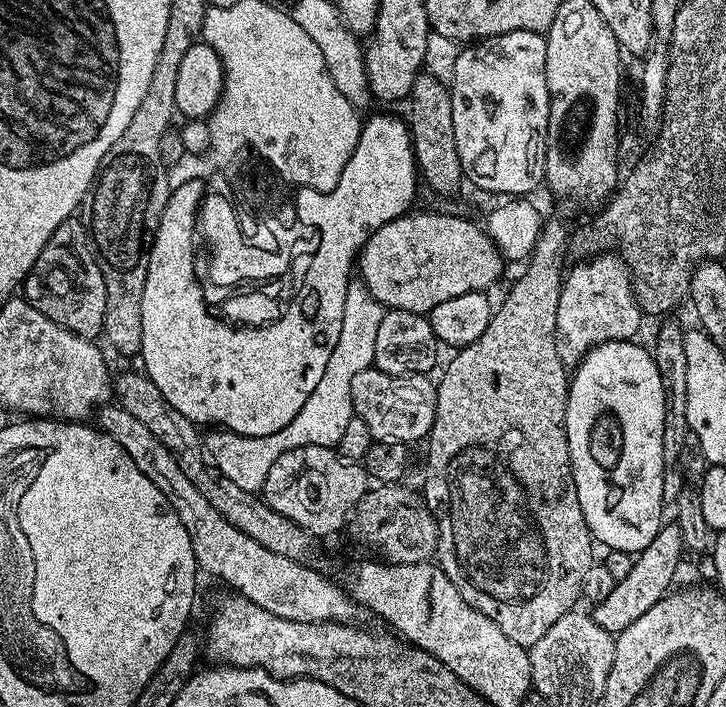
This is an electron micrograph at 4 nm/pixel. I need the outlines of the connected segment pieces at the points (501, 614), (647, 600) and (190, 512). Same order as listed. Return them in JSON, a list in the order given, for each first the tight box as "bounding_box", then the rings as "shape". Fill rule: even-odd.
[{"bounding_box":[422,220,594,649],"shape":[[[552,220],[549,224],[547,221],[541,227],[534,250],[523,265],[524,273],[513,282],[512,289],[504,296],[504,301],[498,304],[493,311],[486,330],[482,330],[479,338],[453,355],[456,357],[449,362],[444,377],[438,380],[436,413],[432,428],[426,437],[428,465],[424,468],[422,495],[440,531],[440,541],[436,547],[438,566],[444,571],[446,578],[450,578],[454,586],[458,586],[458,594],[462,594],[462,598],[466,598],[466,602],[470,602],[474,610],[486,614],[486,618],[490,618],[490,622],[494,622],[494,626],[498,626],[498,630],[502,630],[502,634],[506,634],[510,642],[518,642],[518,646],[526,649],[531,648],[534,642],[538,642],[538,638],[542,638],[542,634],[546,634],[546,630],[550,630],[550,626],[554,626],[558,618],[562,618],[567,612],[577,607],[576,600],[581,599],[586,570],[589,570],[594,563],[592,532],[586,526],[586,518],[578,502],[578,490],[572,473],[570,446],[566,438],[566,402],[568,401],[570,372],[564,367],[562,358],[558,358],[558,346],[556,345],[556,307],[560,297],[562,275],[566,270],[564,248],[566,252],[569,240],[570,228],[568,232],[567,226],[560,220]]]},{"bounding_box":[591,523,686,634],"shape":[[[665,523],[661,525],[658,534],[646,547],[633,559],[630,572],[626,578],[617,582],[612,593],[600,602],[595,603],[591,609],[592,620],[602,626],[606,631],[618,634],[636,622],[651,606],[656,605],[663,596],[667,595],[673,585],[675,567],[684,553],[686,545],[678,525]]]},{"bounding_box":[99,406,369,624],"shape":[[[104,406],[99,409],[99,416],[100,431],[114,438],[114,442],[130,454],[134,466],[138,466],[138,470],[142,470],[142,474],[166,494],[166,502],[174,506],[182,526],[186,526],[186,534],[190,534],[190,546],[194,546],[197,565],[203,571],[205,568],[210,575],[225,580],[232,587],[229,589],[262,606],[262,610],[270,610],[270,614],[278,618],[294,622],[332,620],[336,624],[356,624],[369,619],[368,609],[356,603],[335,579],[309,565],[282,558],[282,554],[274,554],[274,550],[266,550],[266,546],[258,546],[258,542],[230,526],[230,522],[226,522],[226,518],[202,498],[194,482],[182,474],[182,466],[178,466],[174,454],[170,454],[170,450],[150,434],[149,428],[134,418],[134,414],[119,406]]]}]

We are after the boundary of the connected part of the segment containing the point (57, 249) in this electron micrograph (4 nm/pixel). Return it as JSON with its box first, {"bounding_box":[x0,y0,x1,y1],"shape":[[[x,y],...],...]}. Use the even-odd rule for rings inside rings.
{"bounding_box":[22,218,106,338],"shape":[[[69,218],[50,234],[50,242],[38,254],[38,262],[28,272],[22,285],[23,299],[29,300],[35,308],[55,324],[60,324],[79,336],[96,338],[104,331],[106,318],[106,282],[102,278],[102,270],[98,270],[98,262],[92,256],[92,249],[88,246],[88,231],[84,228],[84,221],[80,218]]]}

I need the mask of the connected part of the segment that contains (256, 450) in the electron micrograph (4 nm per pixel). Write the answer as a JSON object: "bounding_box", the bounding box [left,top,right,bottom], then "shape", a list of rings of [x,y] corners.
{"bounding_box":[202,283,385,494],"shape":[[[349,283],[346,306],[342,310],[342,334],[338,334],[338,346],[334,354],[330,354],[330,362],[326,362],[326,370],[322,373],[318,386],[314,386],[314,394],[306,398],[306,406],[298,410],[290,426],[282,426],[282,430],[274,434],[243,436],[227,430],[205,431],[202,436],[204,454],[212,467],[230,478],[234,486],[242,486],[242,490],[256,494],[263,489],[271,466],[284,451],[307,444],[328,448],[339,445],[342,433],[346,431],[346,426],[354,414],[350,382],[354,382],[354,374],[362,374],[362,370],[373,367],[378,324],[382,322],[385,311],[384,305],[372,297],[370,290],[364,287],[363,283]]]}

